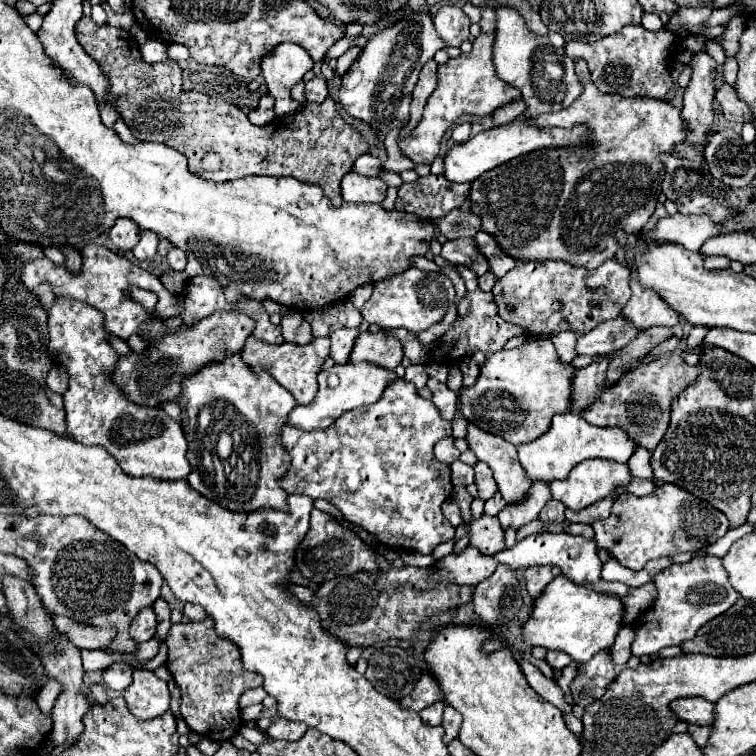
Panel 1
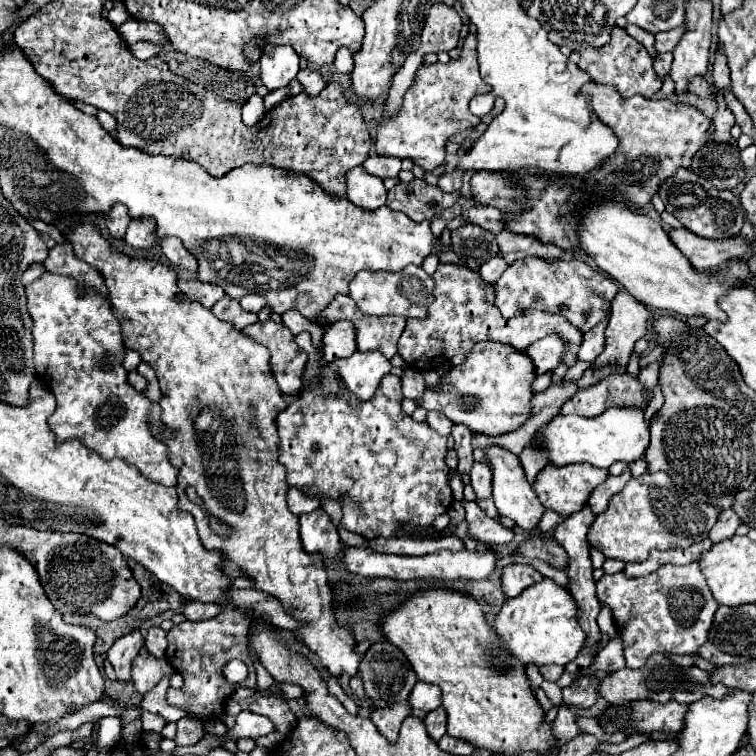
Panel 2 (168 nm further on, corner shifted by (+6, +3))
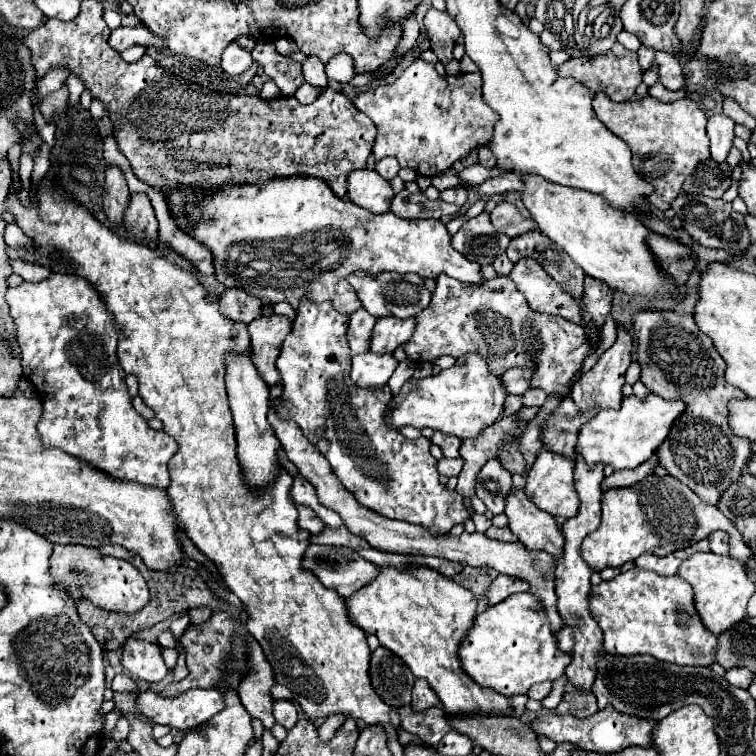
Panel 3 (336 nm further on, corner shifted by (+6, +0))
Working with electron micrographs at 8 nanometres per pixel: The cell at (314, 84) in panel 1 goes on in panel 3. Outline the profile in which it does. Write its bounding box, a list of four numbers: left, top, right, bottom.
[303,56,329,88]

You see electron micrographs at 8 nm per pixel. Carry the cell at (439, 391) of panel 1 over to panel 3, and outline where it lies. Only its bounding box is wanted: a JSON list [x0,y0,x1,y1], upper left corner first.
[431,430,461,458]

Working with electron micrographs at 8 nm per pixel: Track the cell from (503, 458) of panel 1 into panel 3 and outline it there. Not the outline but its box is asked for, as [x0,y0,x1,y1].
[505,488,561,556]

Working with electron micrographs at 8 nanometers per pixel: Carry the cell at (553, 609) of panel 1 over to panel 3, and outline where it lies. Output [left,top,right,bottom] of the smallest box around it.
[459,592,573,696]

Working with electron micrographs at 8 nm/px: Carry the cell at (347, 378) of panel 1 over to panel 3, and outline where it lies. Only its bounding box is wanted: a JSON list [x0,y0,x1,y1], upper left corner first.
[351,352,397,388]

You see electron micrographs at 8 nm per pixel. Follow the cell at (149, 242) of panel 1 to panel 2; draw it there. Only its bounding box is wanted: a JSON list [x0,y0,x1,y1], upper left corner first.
[125,217,155,249]

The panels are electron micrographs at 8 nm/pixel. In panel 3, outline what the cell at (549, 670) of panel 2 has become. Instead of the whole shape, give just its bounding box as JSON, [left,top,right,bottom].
[527,682,551,700]

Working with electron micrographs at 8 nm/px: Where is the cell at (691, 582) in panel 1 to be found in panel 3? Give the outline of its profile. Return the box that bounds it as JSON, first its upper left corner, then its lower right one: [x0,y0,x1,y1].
[591,568,717,666]

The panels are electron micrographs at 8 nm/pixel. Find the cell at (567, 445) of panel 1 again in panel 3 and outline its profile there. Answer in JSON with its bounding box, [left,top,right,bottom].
[575,394,683,470]

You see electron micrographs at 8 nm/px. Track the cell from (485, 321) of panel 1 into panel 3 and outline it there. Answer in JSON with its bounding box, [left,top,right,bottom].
[403,274,589,394]

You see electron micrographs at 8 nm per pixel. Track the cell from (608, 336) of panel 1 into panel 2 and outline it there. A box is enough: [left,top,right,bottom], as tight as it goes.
[523,335,565,375]

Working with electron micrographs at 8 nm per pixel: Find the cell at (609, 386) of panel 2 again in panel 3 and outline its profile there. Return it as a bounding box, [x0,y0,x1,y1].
[545,396,595,458]

